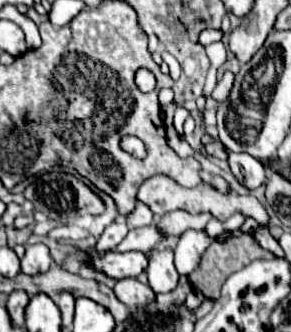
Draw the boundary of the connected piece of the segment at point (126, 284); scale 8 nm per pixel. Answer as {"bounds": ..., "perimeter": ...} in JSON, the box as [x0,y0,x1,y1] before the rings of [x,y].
{"bounds":[114,277,156,307],"perimeter":[[[136,277],[116,281],[114,293],[128,307],[144,307],[146,303],[152,303],[156,299],[156,293],[148,285],[140,283]]]}

